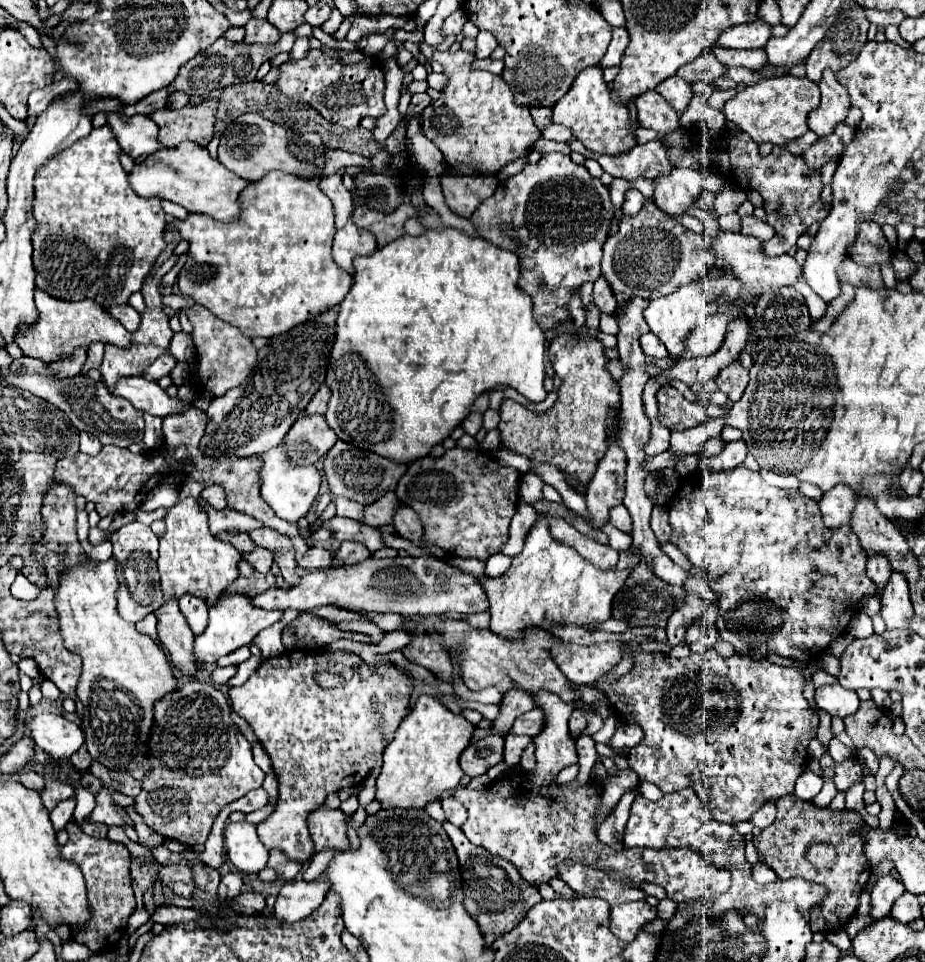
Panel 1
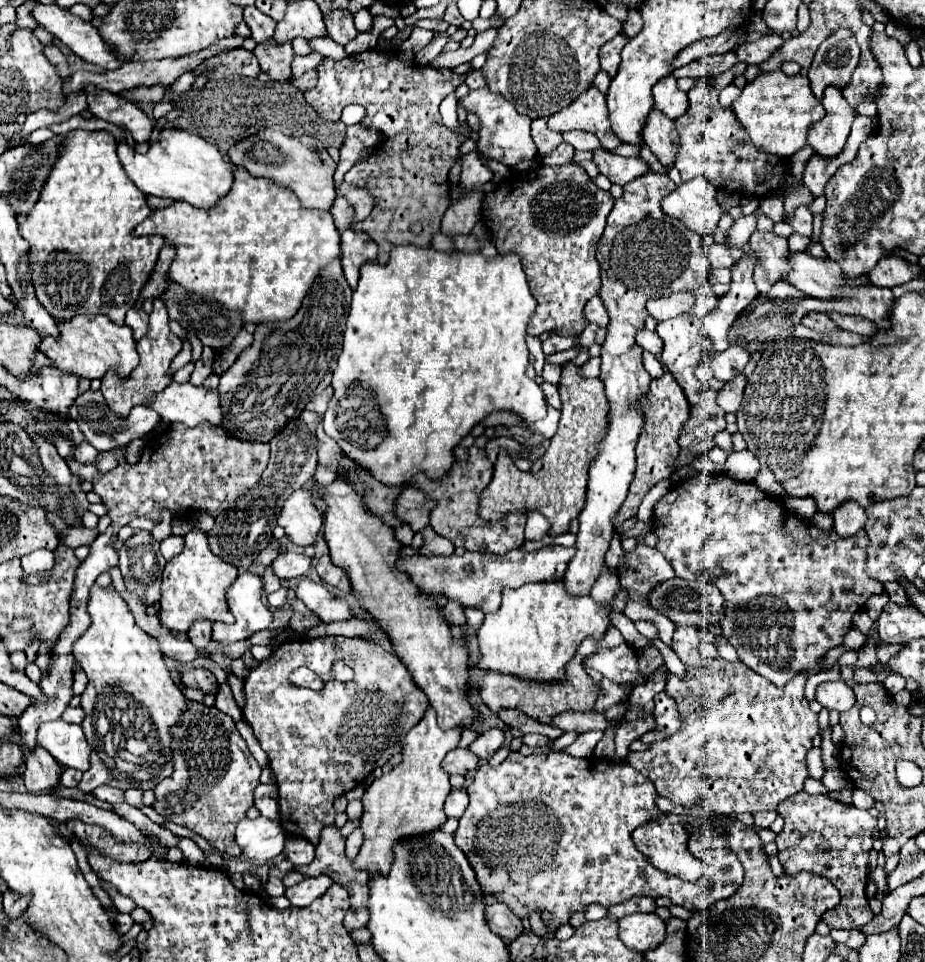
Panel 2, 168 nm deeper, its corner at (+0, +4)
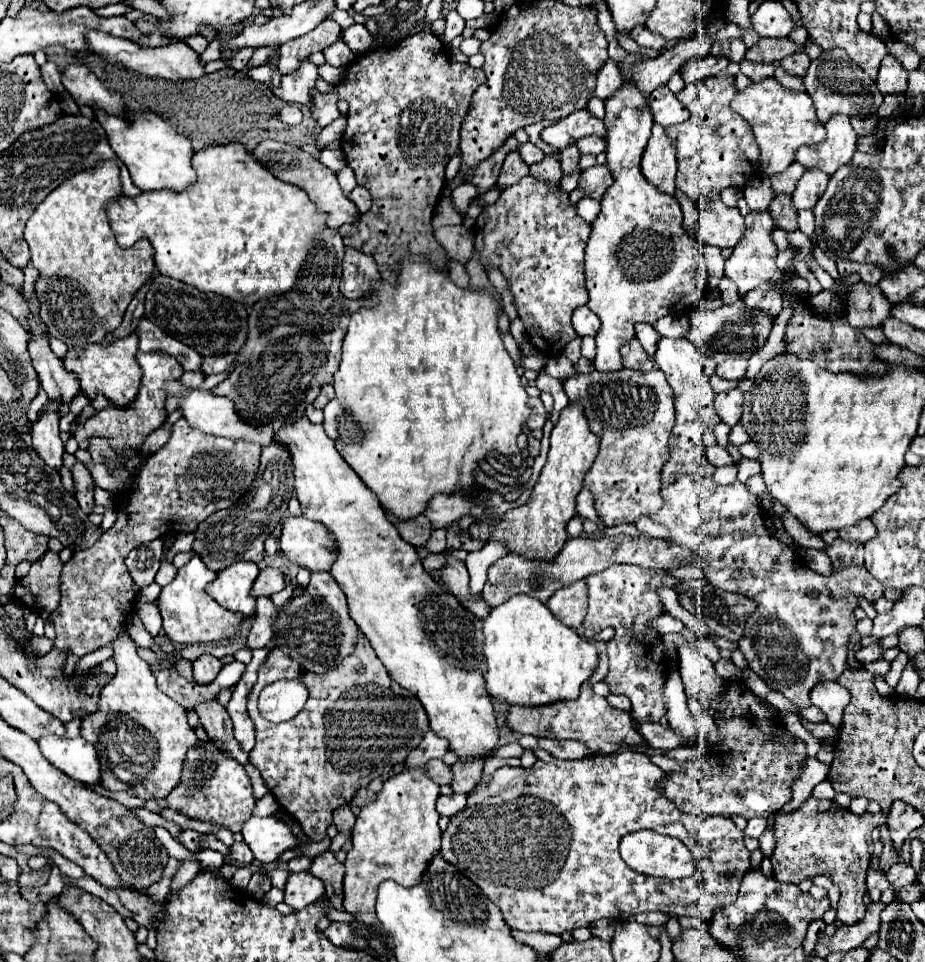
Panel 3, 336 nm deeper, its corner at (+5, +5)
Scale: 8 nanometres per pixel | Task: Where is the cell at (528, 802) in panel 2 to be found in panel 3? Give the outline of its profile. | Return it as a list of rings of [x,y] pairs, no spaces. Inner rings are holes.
[[[625,750],[625,752],[617,752],[617,754],[609,754],[609,756],[589,756],[585,760],[551,760],[551,762],[535,762],[533,768],[525,770],[525,768],[509,768],[503,766],[499,768],[493,778],[489,780],[487,786],[483,786],[481,782],[477,784],[477,788],[469,794],[467,798],[467,806],[463,810],[463,814],[455,814],[447,826],[447,830],[443,832],[443,844],[441,844],[441,856],[453,864],[461,874],[465,874],[469,880],[473,880],[483,892],[485,896],[489,896],[489,900],[493,900],[493,904],[497,904],[503,912],[505,922],[513,928],[513,930],[521,930],[521,932],[551,932],[551,934],[563,934],[563,932],[573,932],[575,928],[581,926],[589,926],[591,922],[597,922],[601,918],[611,918],[615,922],[619,922],[619,918],[627,920],[633,914],[639,912],[665,912],[673,918],[681,918],[681,916],[697,916],[703,922],[711,922],[713,914],[717,908],[723,908],[727,904],[733,904],[737,894],[739,894],[739,880],[743,878],[745,868],[749,866],[749,850],[745,848],[745,836],[741,830],[737,830],[737,826],[723,816],[709,816],[703,820],[703,830],[701,830],[701,818],[699,816],[691,816],[681,812],[673,802],[669,802],[661,790],[661,778],[663,778],[663,770],[659,766],[655,766],[647,754],[641,752],[633,752],[633,750]],[[635,830],[653,830],[659,834],[669,834],[675,836],[677,840],[681,840],[693,854],[695,860],[695,874],[689,878],[681,878],[681,880],[665,880],[665,878],[649,878],[643,874],[637,874],[635,870],[631,870],[619,856],[619,842],[627,832],[635,832]]]

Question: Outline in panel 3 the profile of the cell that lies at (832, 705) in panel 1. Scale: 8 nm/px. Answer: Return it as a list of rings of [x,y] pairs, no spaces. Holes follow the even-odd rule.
[[[839,682],[817,684],[817,688],[813,688],[811,692],[813,706],[817,706],[825,714],[825,722],[829,722],[835,728],[839,728],[843,710],[849,704],[849,700],[851,700],[849,690],[843,688]]]

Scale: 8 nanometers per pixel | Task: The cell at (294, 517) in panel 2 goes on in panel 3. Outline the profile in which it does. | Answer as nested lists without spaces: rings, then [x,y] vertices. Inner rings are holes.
[[[293,516],[283,522],[279,544],[291,562],[309,572],[329,572],[337,558],[337,546],[329,530],[305,516]]]

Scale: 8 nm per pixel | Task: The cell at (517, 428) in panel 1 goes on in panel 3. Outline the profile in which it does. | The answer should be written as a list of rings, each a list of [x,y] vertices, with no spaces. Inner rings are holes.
[[[569,404],[561,416],[557,426],[551,432],[551,448],[547,462],[541,470],[541,476],[533,488],[533,494],[525,506],[509,510],[497,526],[487,526],[483,522],[473,522],[469,526],[469,536],[473,540],[483,542],[501,542],[509,548],[511,554],[521,556],[525,560],[543,560],[551,562],[561,552],[567,542],[567,522],[577,514],[575,498],[583,488],[583,478],[589,472],[599,450],[599,440],[593,432],[589,432],[587,420],[581,412],[579,404]]]

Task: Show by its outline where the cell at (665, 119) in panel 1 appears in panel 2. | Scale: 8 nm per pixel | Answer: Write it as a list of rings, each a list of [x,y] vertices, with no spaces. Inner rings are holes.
[[[652,109],[648,113],[642,127],[642,139],[664,167],[670,167],[674,163],[674,153],[678,149],[678,133],[674,121],[662,111]]]

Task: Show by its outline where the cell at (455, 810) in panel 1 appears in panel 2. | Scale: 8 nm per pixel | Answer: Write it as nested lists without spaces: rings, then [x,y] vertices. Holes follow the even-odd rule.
[[[452,789],[446,797],[446,803],[444,803],[444,811],[448,817],[454,817],[454,819],[460,819],[464,815],[468,807],[468,795],[464,789]]]

